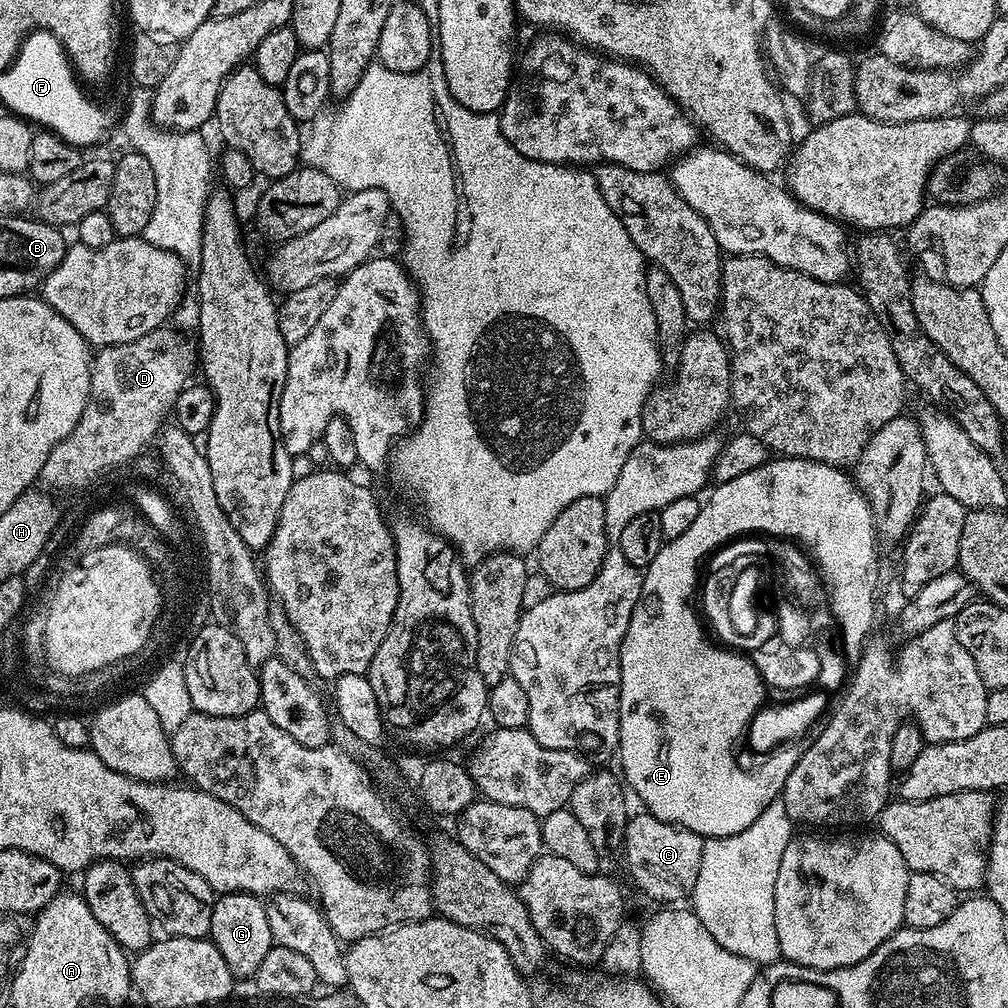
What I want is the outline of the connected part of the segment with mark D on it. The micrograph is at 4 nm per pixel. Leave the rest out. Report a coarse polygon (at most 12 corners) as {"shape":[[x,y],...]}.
{"shape":[[161,326],[93,355],[39,483],[72,492],[157,439],[198,364]]}

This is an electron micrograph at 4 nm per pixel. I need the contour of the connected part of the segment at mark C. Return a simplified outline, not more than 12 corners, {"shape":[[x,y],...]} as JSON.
{"shape":[[633,815],[622,853],[664,906],[691,897],[705,837]]}

